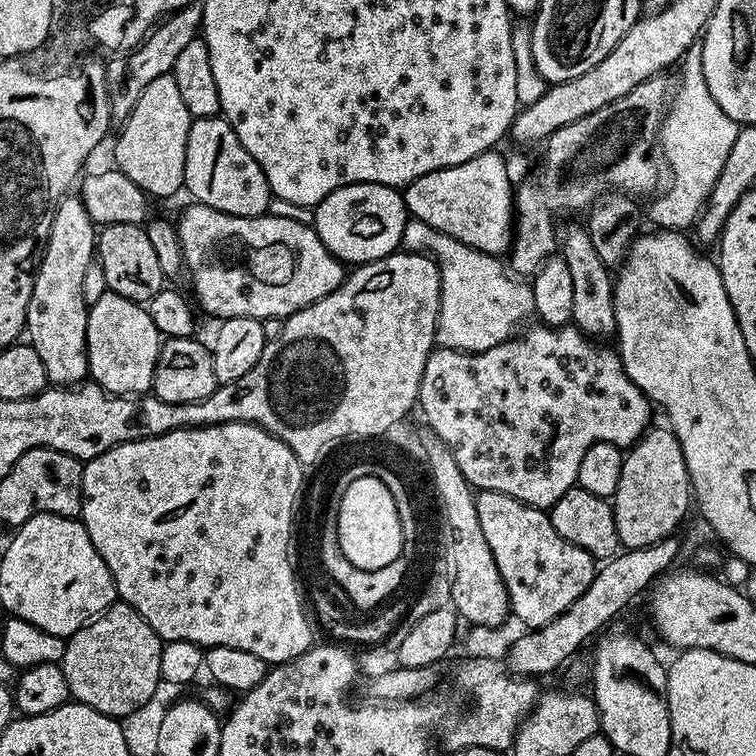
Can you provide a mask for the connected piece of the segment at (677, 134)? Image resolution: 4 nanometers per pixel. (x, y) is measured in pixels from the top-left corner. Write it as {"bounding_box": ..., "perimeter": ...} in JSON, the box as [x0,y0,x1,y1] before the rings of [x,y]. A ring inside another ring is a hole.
{"bounding_box":[646,43,741,230],"perimeter":[[[703,43],[692,44],[680,61],[680,89],[677,92],[675,89],[670,107],[660,124],[658,148],[661,153],[664,151],[663,163],[666,168],[668,163],[672,171],[672,185],[668,189],[665,187],[651,201],[653,204],[648,212],[646,208],[647,219],[649,216],[660,230],[688,230],[695,225],[704,203],[710,198],[710,190],[714,190],[714,182],[718,182],[718,174],[722,174],[722,165],[726,163],[730,146],[734,146],[734,138],[738,138],[741,127],[728,117],[718,102],[714,102],[714,94],[710,94],[710,86],[706,86],[706,74],[702,72],[702,48]]]}

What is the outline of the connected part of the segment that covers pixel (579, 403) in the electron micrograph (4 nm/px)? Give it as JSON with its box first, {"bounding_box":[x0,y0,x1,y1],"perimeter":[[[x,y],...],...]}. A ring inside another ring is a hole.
{"bounding_box":[419,326,654,510],"perimeter":[[[575,326],[535,327],[525,327],[523,329],[524,336],[513,335],[511,340],[502,342],[498,346],[490,346],[490,350],[482,350],[481,352],[459,352],[453,348],[433,347],[432,352],[426,358],[426,370],[422,374],[419,399],[424,402],[443,402],[447,406],[448,412],[464,414],[464,424],[470,424],[470,426],[480,424],[480,430],[478,430],[480,446],[484,446],[482,450],[486,450],[486,454],[490,454],[492,460],[460,460],[458,463],[458,470],[462,470],[462,474],[473,489],[506,494],[523,504],[548,510],[551,509],[554,502],[558,502],[558,498],[562,498],[562,494],[566,494],[566,490],[577,487],[578,466],[582,466],[582,457],[587,450],[590,450],[590,446],[594,446],[598,442],[610,442],[622,450],[627,449],[644,435],[649,427],[650,421],[648,419],[651,418],[652,412],[654,413],[654,408],[650,401],[644,397],[642,390],[638,390],[638,386],[634,386],[634,382],[630,382],[630,378],[624,373],[619,355],[613,349],[612,352],[608,348],[596,349],[592,345],[595,343],[590,342],[589,337]]]}

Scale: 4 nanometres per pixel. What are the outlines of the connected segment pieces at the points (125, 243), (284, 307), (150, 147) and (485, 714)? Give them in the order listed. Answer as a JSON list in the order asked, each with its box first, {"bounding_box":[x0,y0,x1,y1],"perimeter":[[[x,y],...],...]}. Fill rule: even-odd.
[{"bounding_box":[98,224,166,305],"perimeter":[[[105,224],[98,232],[98,262],[106,273],[106,286],[122,298],[130,298],[136,304],[147,305],[166,286],[166,277],[158,257],[154,255],[154,246],[150,243],[147,227],[138,224]]]},{"bounding_box":[175,203,346,320],"perimeter":[[[189,203],[189,208],[175,221],[180,239],[184,267],[192,275],[192,288],[196,291],[195,303],[220,320],[235,316],[249,316],[266,320],[271,316],[287,318],[300,308],[310,306],[326,294],[338,290],[346,275],[345,265],[318,238],[315,227],[291,220],[288,216],[235,216],[214,210],[205,204]]]},{"bounding_box":[115,75,193,197],"perimeter":[[[172,75],[154,78],[154,82],[142,90],[138,106],[134,106],[130,118],[119,129],[115,167],[149,197],[172,196],[181,191],[186,170],[186,142],[193,119],[182,103],[178,82],[174,82]]]},{"bounding_box":[444,656,542,754],"perimeter":[[[476,656],[473,660],[464,660],[456,668],[456,684],[462,691],[468,692],[472,699],[472,709],[457,722],[456,728],[452,728],[445,738],[444,744],[449,748],[449,753],[456,753],[459,748],[485,748],[486,750],[498,750],[504,754],[511,749],[516,741],[516,732],[520,729],[520,723],[532,713],[532,707],[542,695],[535,679],[518,676],[511,672],[503,659],[495,660],[492,656]]]}]

